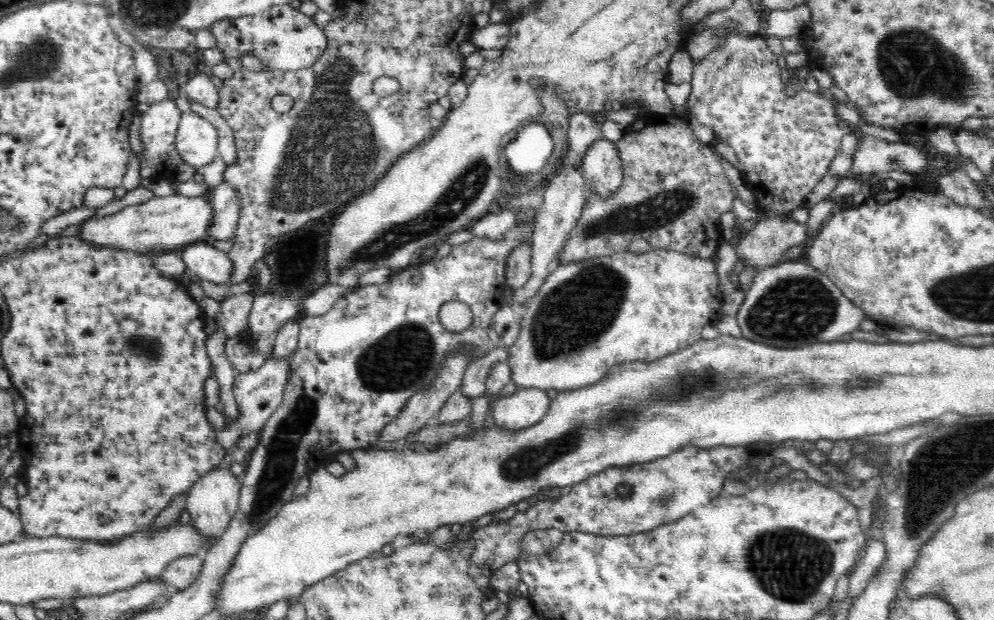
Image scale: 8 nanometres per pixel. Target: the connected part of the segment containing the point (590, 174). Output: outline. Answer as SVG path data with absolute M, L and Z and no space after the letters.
M596 139L588 148L582 159L585 184L592 188L592 193L608 196L620 188L625 168L622 159L616 152L616 143Z

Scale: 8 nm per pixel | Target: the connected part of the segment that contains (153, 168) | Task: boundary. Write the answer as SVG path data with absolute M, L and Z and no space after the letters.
M167 99L157 104L152 104L147 112L141 114L140 140L143 144L141 154L140 173L141 179L152 182L165 180L175 182L177 168L185 164L180 153L176 151L176 130L182 114L173 100Z

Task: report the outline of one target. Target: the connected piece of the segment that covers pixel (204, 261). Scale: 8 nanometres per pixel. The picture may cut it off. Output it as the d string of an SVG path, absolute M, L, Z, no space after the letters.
M205 242L183 248L181 257L188 272L216 284L228 283L234 276L234 263L228 255Z

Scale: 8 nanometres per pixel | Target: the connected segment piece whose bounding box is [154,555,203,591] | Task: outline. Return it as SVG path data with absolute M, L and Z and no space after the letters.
M195 555L174 558L164 568L164 572L161 572L161 576L154 580L161 580L167 586L175 586L178 591L186 590L198 578L202 562Z

